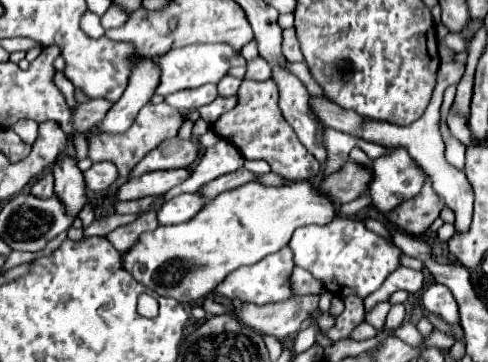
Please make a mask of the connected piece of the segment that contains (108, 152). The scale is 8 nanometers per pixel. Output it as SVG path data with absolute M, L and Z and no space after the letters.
M160 103L160 105L146 105L138 117L136 117L136 123L122 135L108 135L108 133L102 133L102 135L96 135L96 137L90 137L90 159L94 163L98 161L112 161L116 163L118 167L118 173L120 173L120 183L128 179L130 171L134 169L134 165L146 157L154 147L158 147L158 143L162 143L164 139L172 139L178 135L178 129L180 125L184 123L184 117L182 113L178 113L176 109L172 109L170 105L166 103Z

